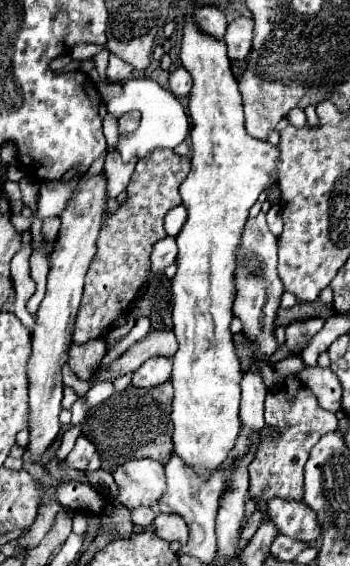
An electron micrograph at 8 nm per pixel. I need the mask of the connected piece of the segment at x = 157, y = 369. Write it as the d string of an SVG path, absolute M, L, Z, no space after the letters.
M152 357L148 359L132 377L132 385L136 387L156 387L170 379L172 373L172 359L170 357Z

